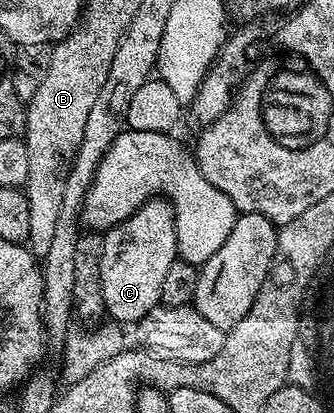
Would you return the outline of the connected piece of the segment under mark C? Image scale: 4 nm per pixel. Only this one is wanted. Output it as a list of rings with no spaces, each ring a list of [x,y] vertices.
[[[157,196],[103,235],[100,261],[102,300],[107,317],[117,324],[135,324],[160,305],[162,283],[170,264],[178,261],[176,216],[171,202]]]

